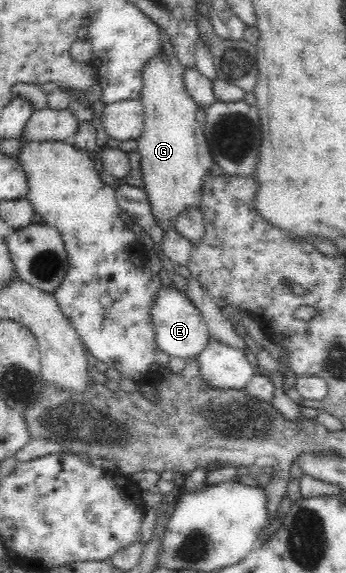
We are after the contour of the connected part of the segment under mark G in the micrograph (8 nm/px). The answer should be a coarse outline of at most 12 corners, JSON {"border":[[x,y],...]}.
{"border":[[171,46],[144,66],[136,139],[158,234],[214,164]]}

